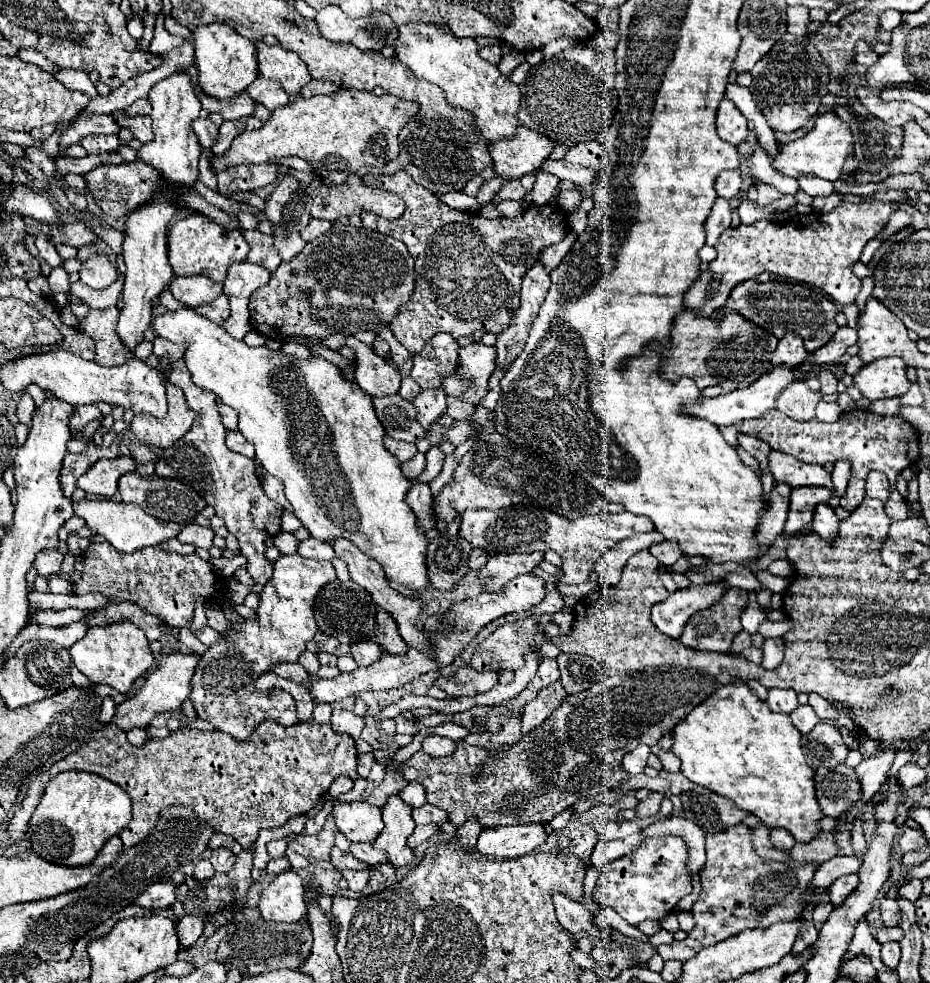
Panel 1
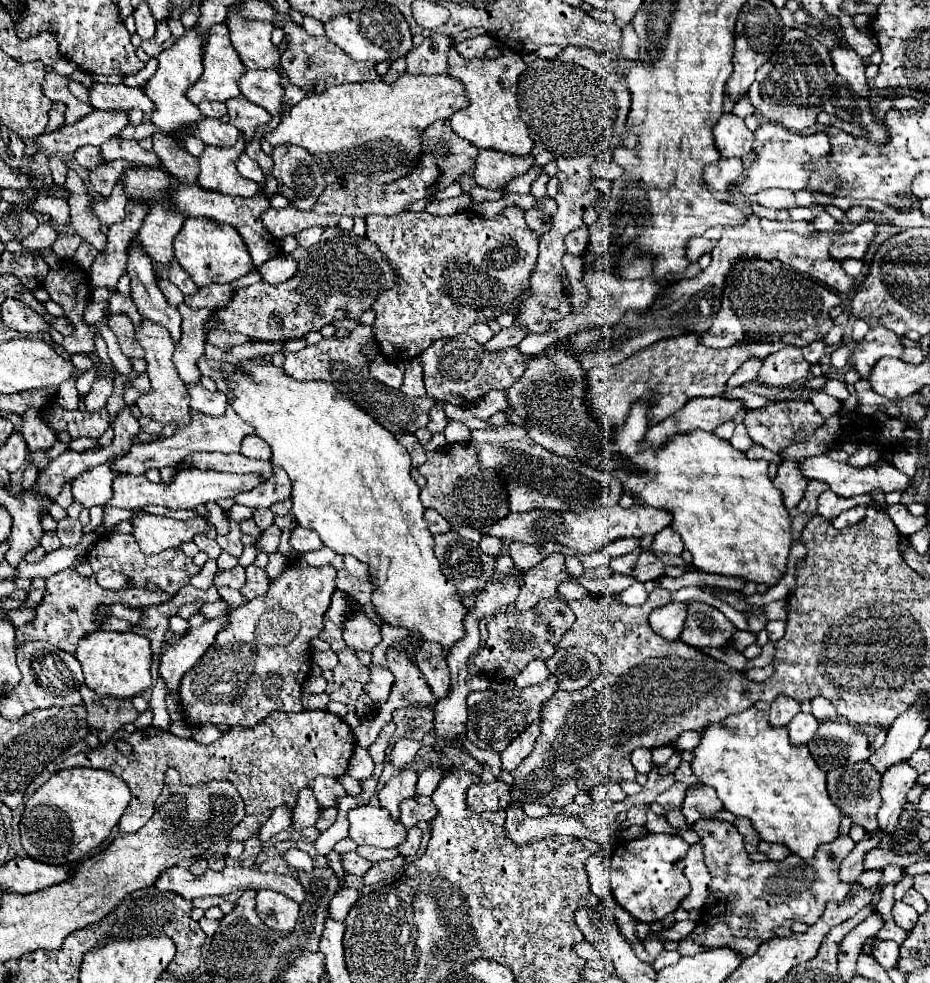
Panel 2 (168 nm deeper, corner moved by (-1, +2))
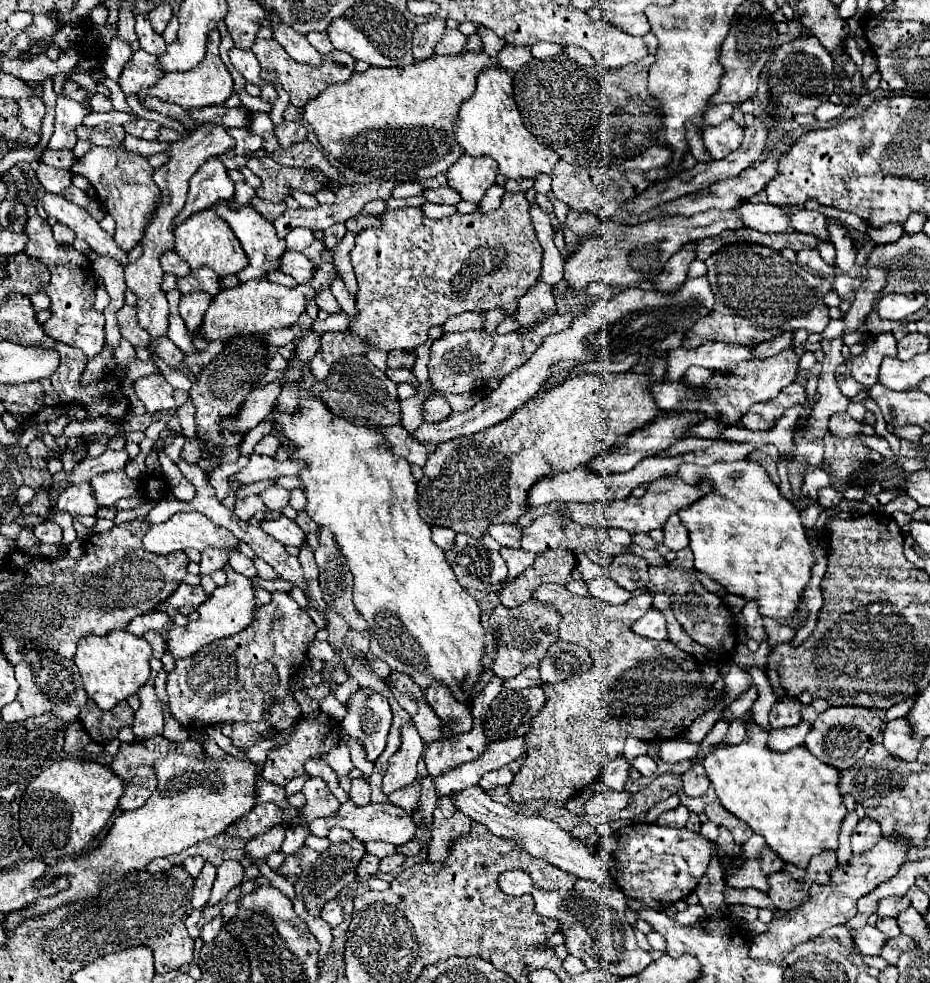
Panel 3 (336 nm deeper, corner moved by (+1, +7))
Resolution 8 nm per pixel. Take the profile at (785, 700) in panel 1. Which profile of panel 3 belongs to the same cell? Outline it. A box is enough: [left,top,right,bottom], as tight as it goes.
[770,698,800,728]

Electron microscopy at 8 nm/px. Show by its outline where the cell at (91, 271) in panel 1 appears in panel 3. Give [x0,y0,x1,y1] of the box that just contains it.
[72,144,160,252]

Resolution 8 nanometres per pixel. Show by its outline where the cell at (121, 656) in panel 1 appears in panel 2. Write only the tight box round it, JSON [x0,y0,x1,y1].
[74,629,152,699]

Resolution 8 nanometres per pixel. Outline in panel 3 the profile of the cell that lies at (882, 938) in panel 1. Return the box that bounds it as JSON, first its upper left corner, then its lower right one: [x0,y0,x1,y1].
[876,918,900,938]

